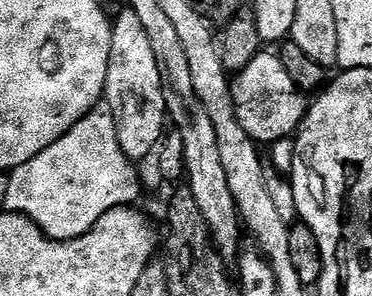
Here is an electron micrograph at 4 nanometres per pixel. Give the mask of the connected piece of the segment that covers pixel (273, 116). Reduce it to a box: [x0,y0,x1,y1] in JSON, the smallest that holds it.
[231,50,295,141]

